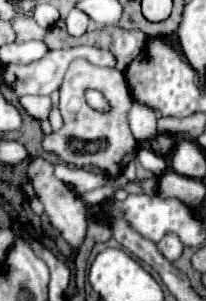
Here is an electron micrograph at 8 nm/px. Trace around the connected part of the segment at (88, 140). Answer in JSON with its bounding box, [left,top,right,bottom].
[43,60,137,178]

